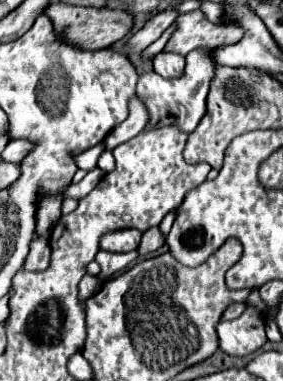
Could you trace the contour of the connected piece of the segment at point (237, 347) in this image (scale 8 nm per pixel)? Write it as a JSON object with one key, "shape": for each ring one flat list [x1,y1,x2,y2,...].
{"shape":[[247,307,247,311,235,321,221,321,217,325,217,333,221,351,237,357,251,355,267,341,265,319,251,307]]}

